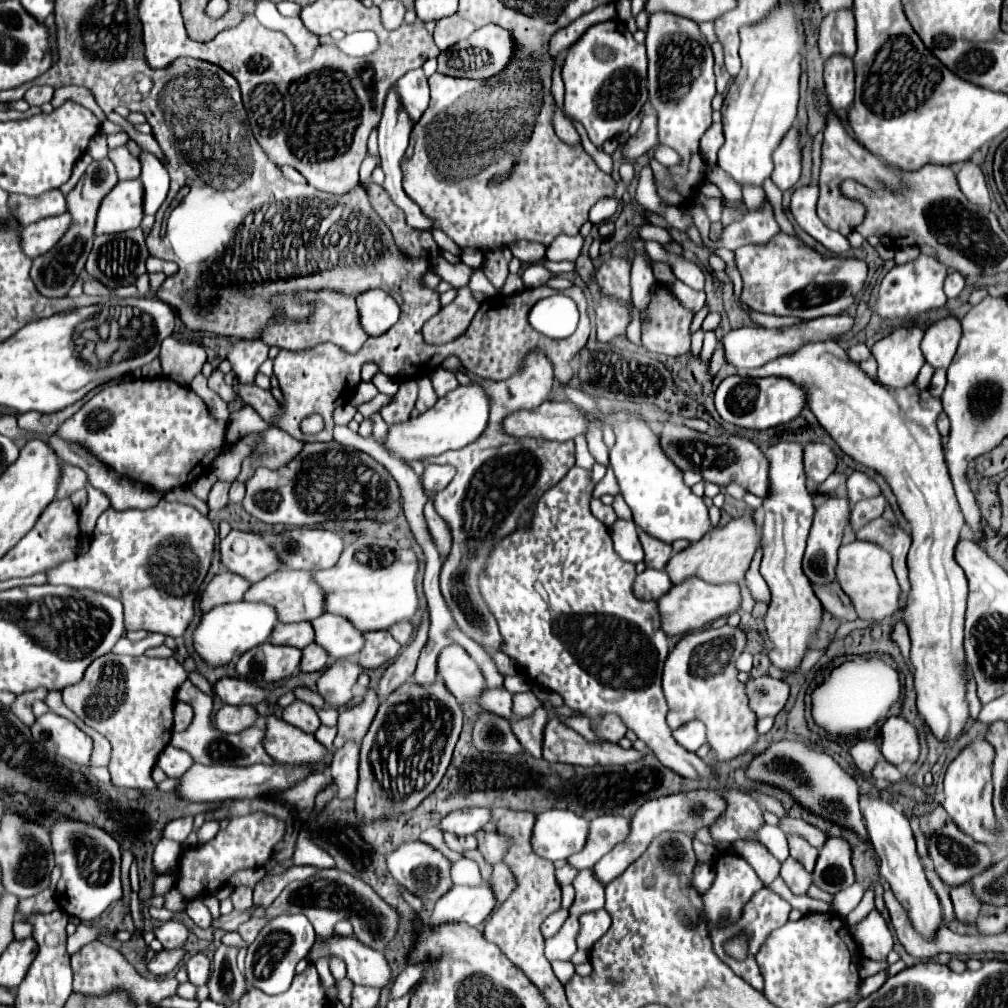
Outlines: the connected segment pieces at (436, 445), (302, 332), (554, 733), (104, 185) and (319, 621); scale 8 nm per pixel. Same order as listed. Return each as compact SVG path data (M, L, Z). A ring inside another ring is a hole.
M472 380L468 386L458 386L450 390L446 396L438 398L438 402L418 418L410 418L404 424L390 426L384 446L390 454L400 456L402 460L422 460L428 456L438 456L442 452L458 450L474 442L488 426L488 418L490 418L490 396L486 394L480 382Z
M322 290L320 294L304 292L304 294L300 294L300 298L314 302L316 310L314 310L312 318L296 324L296 322L288 322L288 320L282 320L280 316L276 316L276 320L270 324L270 330L266 330L264 338L260 338L262 342L266 342L268 346L278 346L278 348L292 350L292 352L312 348L320 342L332 342L348 354L356 354L364 346L368 336L364 334L364 330L358 322L358 310L356 310L356 302L352 298L336 294L336 292L328 292L328 290Z
M550 718L544 730L544 760L566 762L576 766L608 766L628 764L642 758L634 748L624 750L614 742L588 742L584 736L564 726L560 720Z
M102 158L98 162L92 160L88 170L76 184L76 188L66 196L68 212L72 214L72 230L68 230L68 234L64 234L64 238L56 244L56 248L52 248L48 254L36 258L32 264L32 270L30 270L30 276L42 296L48 296L48 298L64 296L70 290L70 286L76 282L80 272L84 270L84 262L86 262L86 258L92 250L92 242L94 242L96 212L98 212L104 196L108 194L108 190L112 190L116 186L116 182L118 182L118 172L110 158Z
M326 612L312 620L312 626L316 630L316 644L324 646L332 660L356 656L364 648L364 632L344 616Z

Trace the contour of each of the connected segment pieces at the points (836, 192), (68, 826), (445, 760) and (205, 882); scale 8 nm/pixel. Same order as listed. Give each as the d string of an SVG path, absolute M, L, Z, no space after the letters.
M818 92L816 94L816 104L814 104L816 112L820 112L826 120L826 126L824 126L824 144L822 144L822 170L820 170L820 200L818 200L818 216L820 220L848 236L852 230L856 230L856 226L860 226L864 222L864 206L858 202L858 200L852 200L852 198L846 198L842 192L840 192L840 184L844 180L856 180L860 182L862 186L866 188L880 188L880 186L888 186L890 184L898 184L898 176L876 156L872 154L870 150L866 150L858 140L854 140L842 120L834 114L830 102L828 102L828 96L824 92Z
M60 818L60 822L52 826L50 836L56 864L62 868L62 878L56 886L60 908L68 916L76 916L80 920L98 918L112 902L122 898L122 884L120 884L122 852L118 842L96 826L88 826L84 822L68 818Z
M414 680L402 684L396 692L388 696L388 700L380 704L370 724L370 730L362 740L356 812L366 820L372 820L372 818L398 814L400 810L416 808L440 784L450 764L452 750L458 742L460 730L462 730L462 708L442 680L436 680L428 686L420 686Z
M256 812L240 818L232 818L224 832L218 832L214 840L210 840L202 848L192 848L184 852L178 868L176 888L184 894L184 898L194 898L202 894L210 894L228 882L230 874L242 868L260 868L272 856L272 848L284 836L284 822L274 816Z

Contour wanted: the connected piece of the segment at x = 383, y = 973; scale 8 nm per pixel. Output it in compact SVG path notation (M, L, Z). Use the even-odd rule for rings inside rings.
M332 934L328 938L316 938L308 960L316 962L324 956L340 956L346 962L348 978L354 984L368 984L368 986L386 986L390 980L390 968L382 952L368 948L354 936L338 936Z

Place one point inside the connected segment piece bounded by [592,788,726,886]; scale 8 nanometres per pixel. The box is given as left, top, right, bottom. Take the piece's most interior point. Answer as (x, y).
(688, 812)

